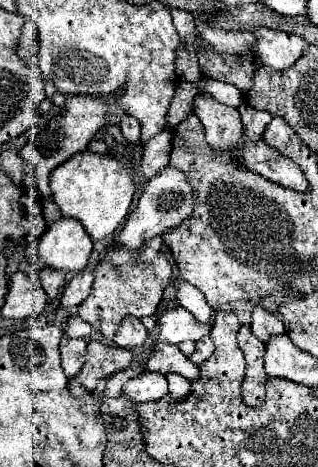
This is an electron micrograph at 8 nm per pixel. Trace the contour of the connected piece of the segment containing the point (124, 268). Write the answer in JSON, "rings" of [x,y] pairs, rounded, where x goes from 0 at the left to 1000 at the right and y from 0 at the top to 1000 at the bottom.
{"rings":[[[506,505],[456,518],[434,537],[409,537],[396,529],[365,529],[365,525],[340,529],[333,546],[314,555],[314,563],[296,576],[302,597],[296,597],[283,632],[239,662],[245,679],[283,692],[296,704],[308,704],[327,722],[352,730],[390,679],[415,675],[415,679],[447,683],[447,679],[491,675],[497,653],[516,640],[516,623],[547,602],[541,563],[528,559],[522,546],[503,546],[516,529],[522,525]]]}

